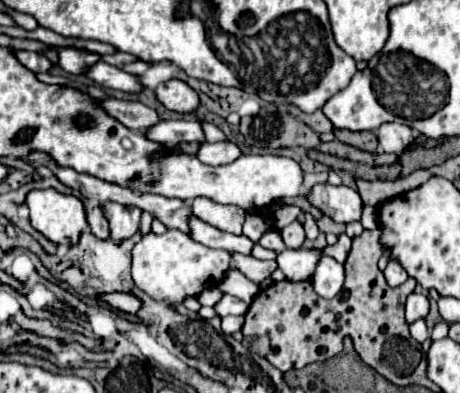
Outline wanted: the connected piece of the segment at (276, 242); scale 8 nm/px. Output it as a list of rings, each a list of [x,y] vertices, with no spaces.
[[[276,228],[266,230],[262,234],[262,238],[258,240],[258,244],[264,246],[264,248],[270,248],[270,250],[276,250],[276,252],[282,252],[284,250],[284,240],[282,240],[282,236],[280,236],[280,232]]]

